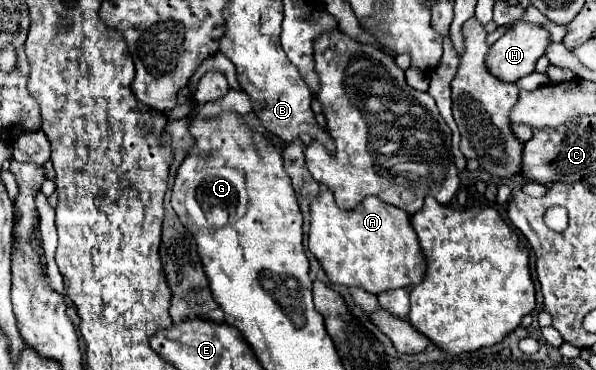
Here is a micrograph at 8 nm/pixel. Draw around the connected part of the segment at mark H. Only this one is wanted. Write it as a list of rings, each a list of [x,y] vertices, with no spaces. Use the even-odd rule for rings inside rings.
[[[520,21],[512,27],[508,27],[506,33],[492,45],[492,49],[488,53],[488,59],[486,59],[488,69],[504,81],[518,81],[520,77],[526,77],[528,73],[534,71],[536,61],[546,53],[550,43],[552,43],[550,33],[542,25]]]

